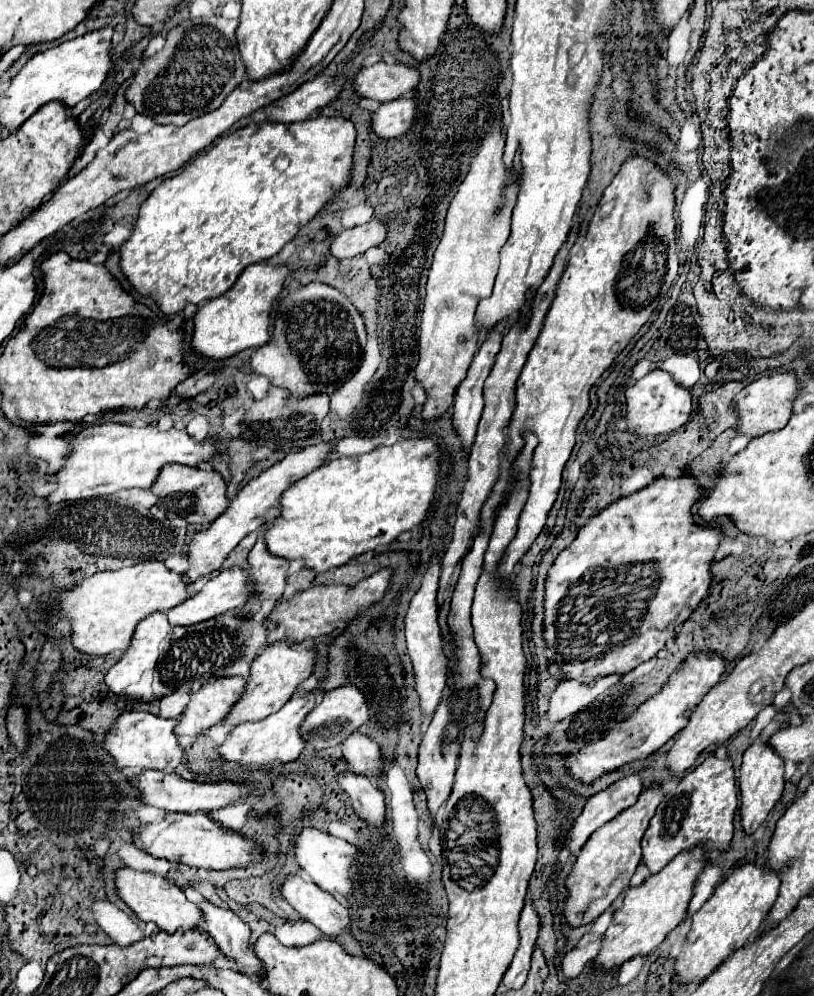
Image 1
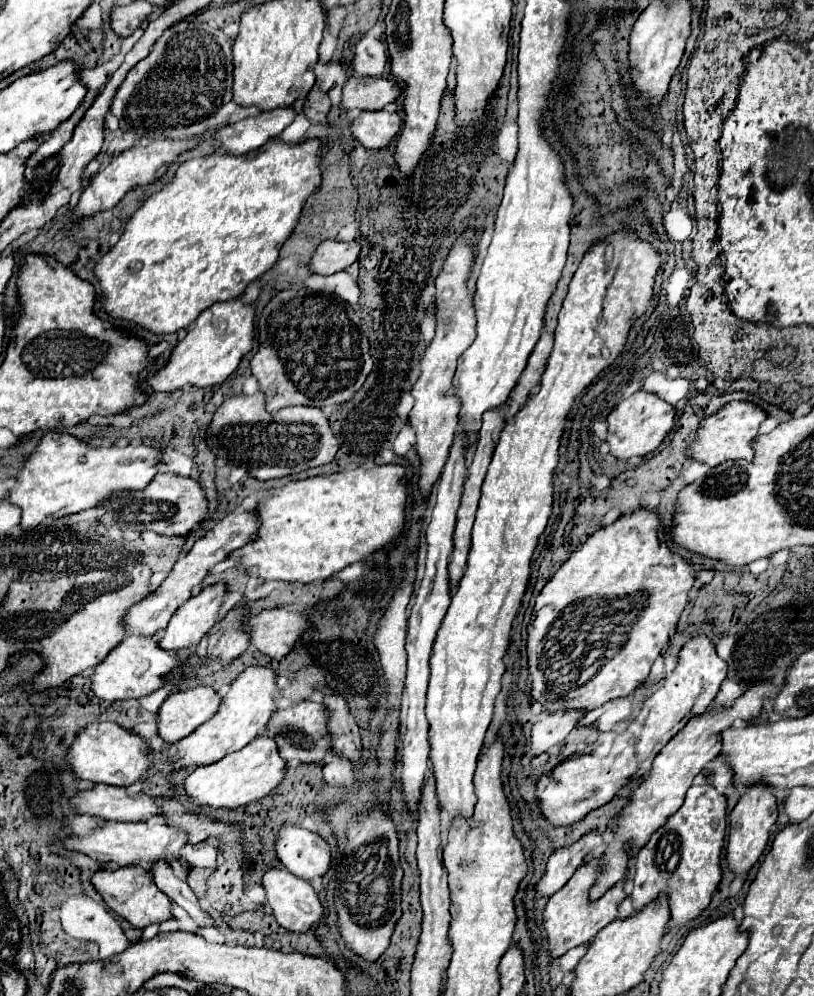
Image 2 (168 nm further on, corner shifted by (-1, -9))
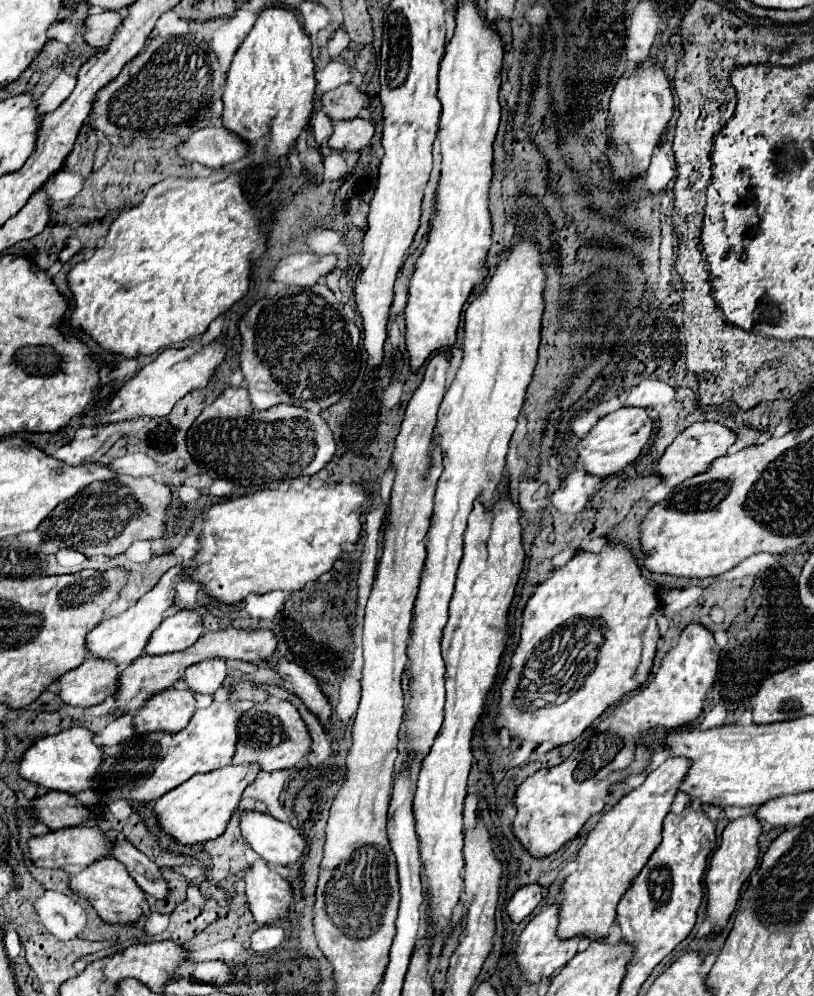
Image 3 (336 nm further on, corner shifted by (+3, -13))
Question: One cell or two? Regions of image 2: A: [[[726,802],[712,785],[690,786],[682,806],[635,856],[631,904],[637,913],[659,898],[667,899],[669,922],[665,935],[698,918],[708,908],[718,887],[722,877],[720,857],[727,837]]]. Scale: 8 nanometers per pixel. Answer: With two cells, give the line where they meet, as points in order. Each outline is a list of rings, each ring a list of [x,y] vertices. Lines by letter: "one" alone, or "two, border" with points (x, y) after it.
A: one

